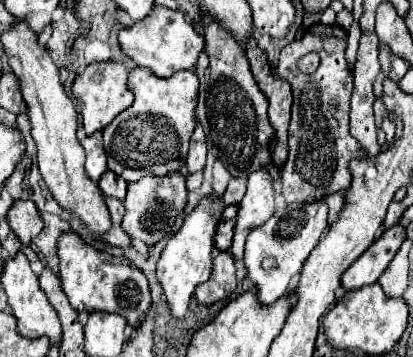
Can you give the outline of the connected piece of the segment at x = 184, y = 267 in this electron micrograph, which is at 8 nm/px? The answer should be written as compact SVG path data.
M211 195L211 197L205 197L197 209L185 217L185 223L183 227L179 229L179 233L175 233L167 247L163 249L159 261L157 261L157 283L161 285L163 289L163 295L165 295L165 301L169 305L169 311L173 317L183 317L187 307L189 307L189 301L193 297L193 291L197 285L205 283L211 275L211 267L213 267L213 235L217 231L217 219L219 217L211 217L209 211L213 205L219 205L223 209L223 203L221 203L221 197L219 195Z

